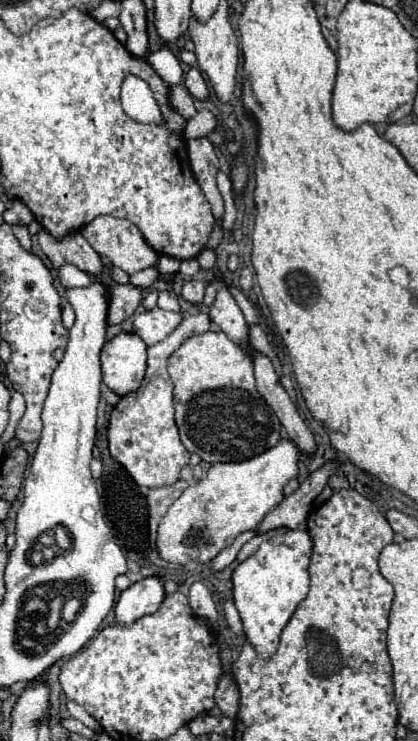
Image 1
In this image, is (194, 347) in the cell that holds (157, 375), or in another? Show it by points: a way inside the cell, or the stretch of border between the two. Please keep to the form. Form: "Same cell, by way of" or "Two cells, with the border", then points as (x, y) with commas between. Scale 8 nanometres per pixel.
Two cells, with the border (187, 449), (182, 445), (175, 420), (174, 384), (167, 368), (170, 357), (186, 339), (194, 335), (207, 333), (209, 330)

